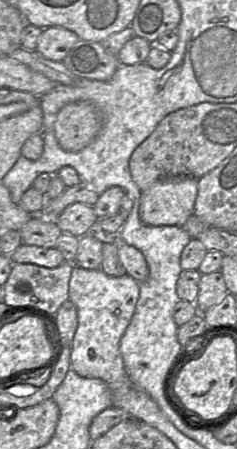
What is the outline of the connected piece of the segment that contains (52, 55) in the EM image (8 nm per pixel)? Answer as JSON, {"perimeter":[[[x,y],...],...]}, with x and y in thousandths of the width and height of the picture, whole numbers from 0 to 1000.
{"perimeter":[[[249,58],[177,65],[152,114],[190,131],[266,136],[338,85],[308,69]]]}

